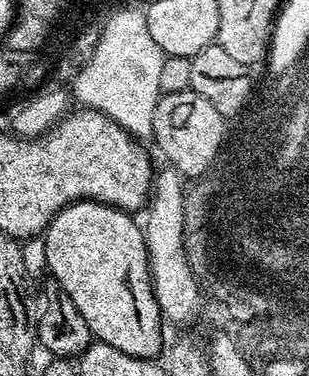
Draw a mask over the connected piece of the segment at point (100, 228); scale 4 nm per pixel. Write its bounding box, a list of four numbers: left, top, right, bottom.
[44,200,164,359]

